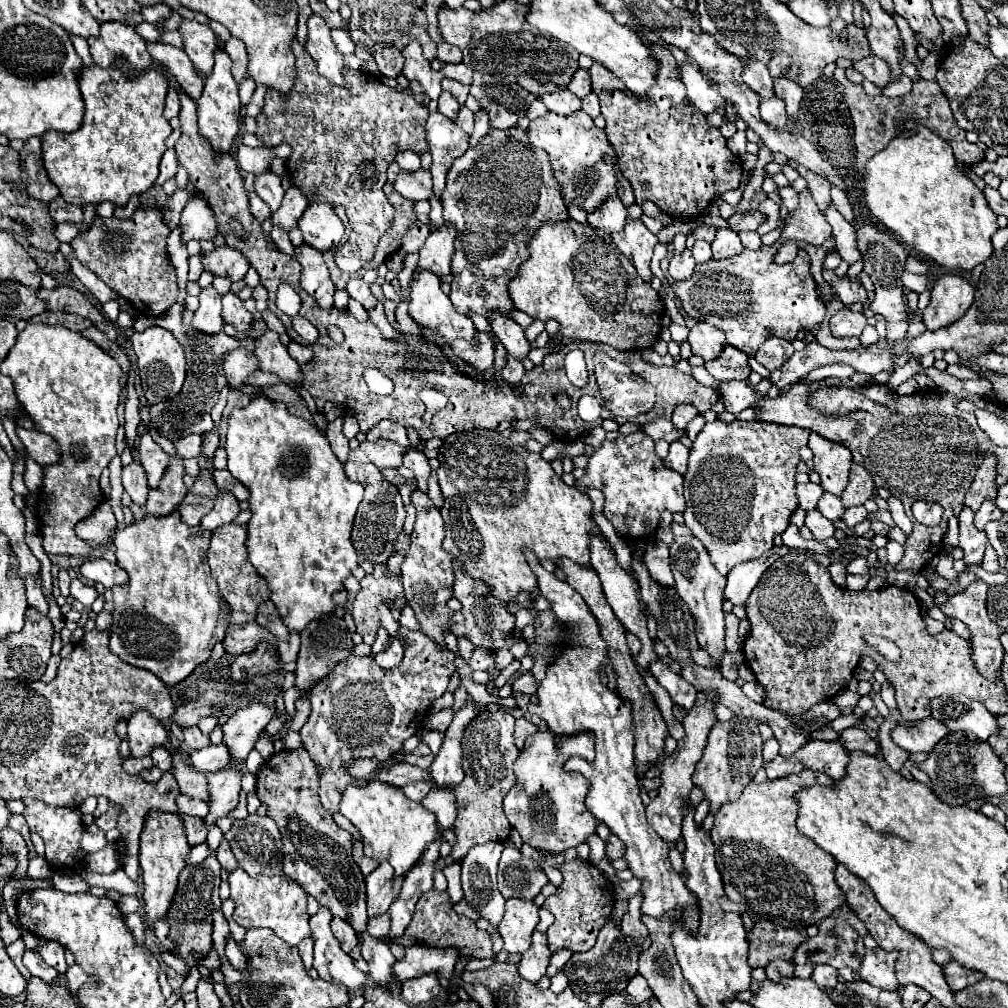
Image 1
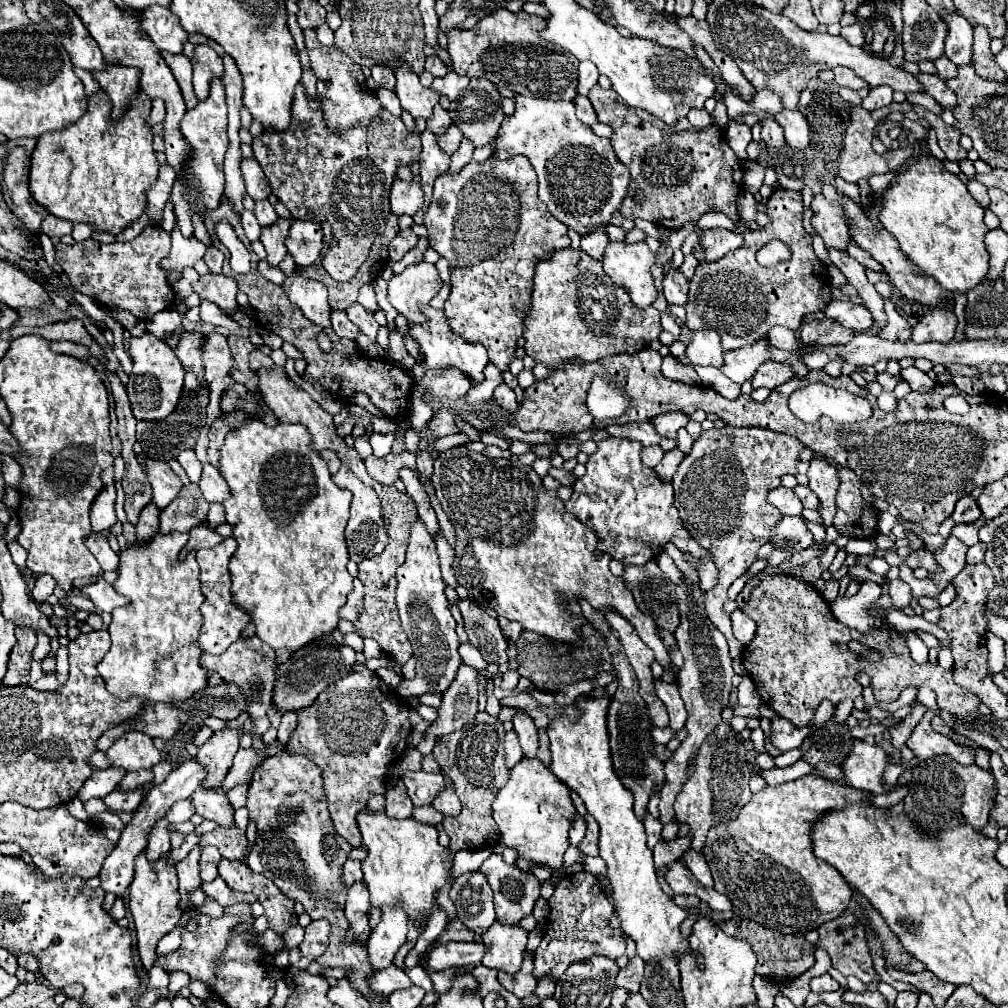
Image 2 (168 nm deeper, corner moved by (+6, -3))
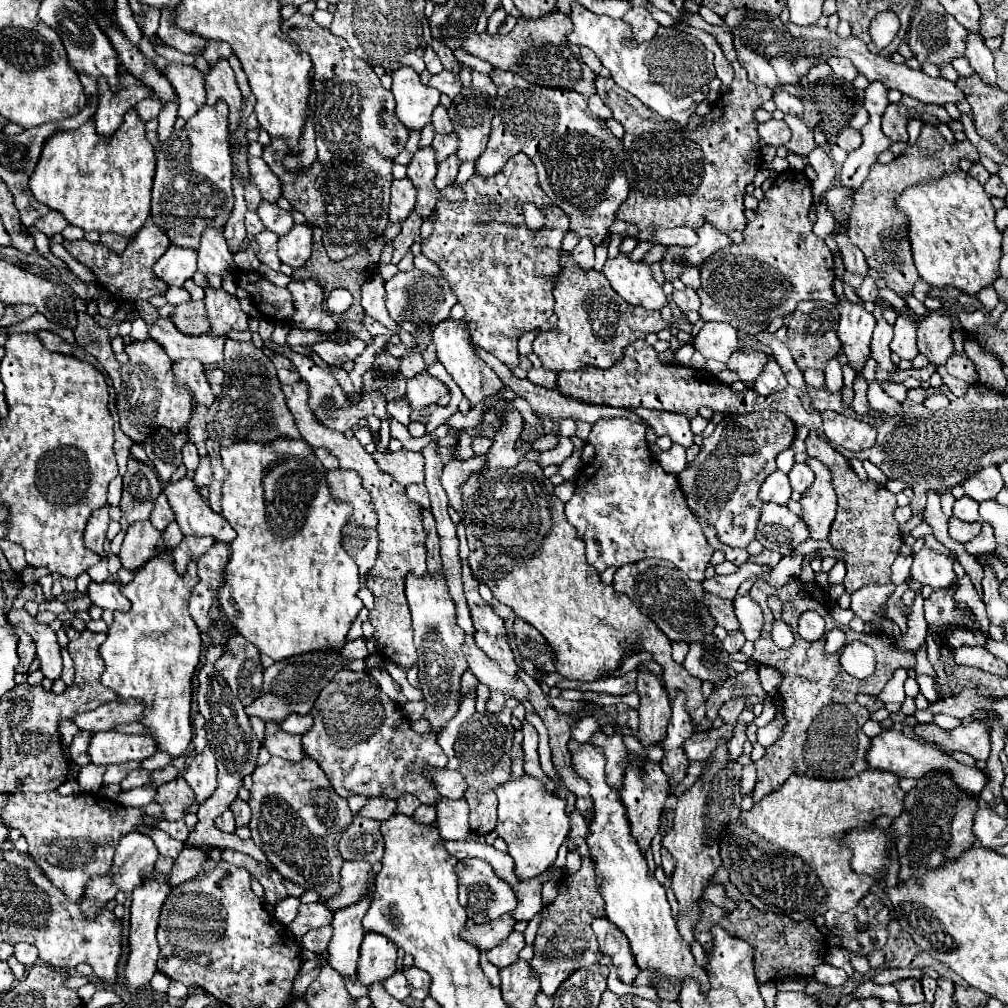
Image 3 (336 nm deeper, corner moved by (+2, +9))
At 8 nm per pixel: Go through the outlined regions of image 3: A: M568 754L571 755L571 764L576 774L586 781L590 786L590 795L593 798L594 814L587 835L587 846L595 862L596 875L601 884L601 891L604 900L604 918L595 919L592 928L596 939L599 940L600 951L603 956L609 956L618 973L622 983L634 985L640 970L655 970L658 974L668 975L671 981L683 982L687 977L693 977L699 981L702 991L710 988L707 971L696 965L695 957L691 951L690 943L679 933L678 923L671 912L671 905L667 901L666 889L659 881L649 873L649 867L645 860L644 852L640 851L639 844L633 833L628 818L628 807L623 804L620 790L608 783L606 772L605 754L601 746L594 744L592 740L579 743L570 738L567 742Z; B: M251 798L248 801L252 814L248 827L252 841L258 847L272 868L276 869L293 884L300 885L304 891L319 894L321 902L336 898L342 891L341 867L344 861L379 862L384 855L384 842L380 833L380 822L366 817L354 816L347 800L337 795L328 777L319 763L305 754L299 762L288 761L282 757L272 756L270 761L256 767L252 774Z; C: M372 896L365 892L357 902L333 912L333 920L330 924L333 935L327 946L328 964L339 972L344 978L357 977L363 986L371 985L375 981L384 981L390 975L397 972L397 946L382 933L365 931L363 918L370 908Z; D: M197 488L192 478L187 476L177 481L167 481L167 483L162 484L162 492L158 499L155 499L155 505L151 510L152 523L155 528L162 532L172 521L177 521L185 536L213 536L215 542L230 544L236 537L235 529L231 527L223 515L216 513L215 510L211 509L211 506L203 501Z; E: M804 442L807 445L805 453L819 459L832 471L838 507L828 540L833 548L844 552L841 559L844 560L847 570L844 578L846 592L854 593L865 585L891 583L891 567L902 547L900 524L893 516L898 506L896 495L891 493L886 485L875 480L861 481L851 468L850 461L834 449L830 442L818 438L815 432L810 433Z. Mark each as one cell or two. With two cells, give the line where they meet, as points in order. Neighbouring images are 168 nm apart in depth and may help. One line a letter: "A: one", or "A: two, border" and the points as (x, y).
A: two, border (604, 917), (625, 935), (630, 947), (630, 953), (634, 957), (635, 964), (640, 969)
B: two, border (354, 816), (349, 826), (338, 839), (337, 848), (344, 860)
C: two, border (366, 932), (360, 942), (356, 975)
D: two, border (162, 491), (166, 496), (171, 511), (175, 515), (175, 520)
E: one

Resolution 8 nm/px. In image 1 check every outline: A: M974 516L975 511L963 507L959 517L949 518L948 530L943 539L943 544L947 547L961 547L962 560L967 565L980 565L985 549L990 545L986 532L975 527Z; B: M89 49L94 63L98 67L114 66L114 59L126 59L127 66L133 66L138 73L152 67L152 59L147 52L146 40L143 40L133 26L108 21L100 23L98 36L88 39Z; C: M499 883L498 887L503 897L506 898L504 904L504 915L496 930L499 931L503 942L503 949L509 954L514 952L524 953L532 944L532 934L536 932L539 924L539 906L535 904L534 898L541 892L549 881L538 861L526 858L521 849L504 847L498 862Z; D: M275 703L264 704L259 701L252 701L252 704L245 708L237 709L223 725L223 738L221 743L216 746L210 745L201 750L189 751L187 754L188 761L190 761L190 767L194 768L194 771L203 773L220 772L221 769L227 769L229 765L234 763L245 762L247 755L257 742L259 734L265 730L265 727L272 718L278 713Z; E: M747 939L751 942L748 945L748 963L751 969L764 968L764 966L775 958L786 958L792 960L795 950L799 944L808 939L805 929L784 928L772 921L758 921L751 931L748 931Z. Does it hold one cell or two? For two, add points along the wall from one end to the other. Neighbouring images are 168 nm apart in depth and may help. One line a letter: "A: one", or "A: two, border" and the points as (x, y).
A: two, border (958, 517), (958, 532), (959, 546)
B: one
C: two, border (506, 899), (515, 896), (533, 900)
D: two, border (224, 742), (228, 749), (229, 757), (234, 762)
E: one

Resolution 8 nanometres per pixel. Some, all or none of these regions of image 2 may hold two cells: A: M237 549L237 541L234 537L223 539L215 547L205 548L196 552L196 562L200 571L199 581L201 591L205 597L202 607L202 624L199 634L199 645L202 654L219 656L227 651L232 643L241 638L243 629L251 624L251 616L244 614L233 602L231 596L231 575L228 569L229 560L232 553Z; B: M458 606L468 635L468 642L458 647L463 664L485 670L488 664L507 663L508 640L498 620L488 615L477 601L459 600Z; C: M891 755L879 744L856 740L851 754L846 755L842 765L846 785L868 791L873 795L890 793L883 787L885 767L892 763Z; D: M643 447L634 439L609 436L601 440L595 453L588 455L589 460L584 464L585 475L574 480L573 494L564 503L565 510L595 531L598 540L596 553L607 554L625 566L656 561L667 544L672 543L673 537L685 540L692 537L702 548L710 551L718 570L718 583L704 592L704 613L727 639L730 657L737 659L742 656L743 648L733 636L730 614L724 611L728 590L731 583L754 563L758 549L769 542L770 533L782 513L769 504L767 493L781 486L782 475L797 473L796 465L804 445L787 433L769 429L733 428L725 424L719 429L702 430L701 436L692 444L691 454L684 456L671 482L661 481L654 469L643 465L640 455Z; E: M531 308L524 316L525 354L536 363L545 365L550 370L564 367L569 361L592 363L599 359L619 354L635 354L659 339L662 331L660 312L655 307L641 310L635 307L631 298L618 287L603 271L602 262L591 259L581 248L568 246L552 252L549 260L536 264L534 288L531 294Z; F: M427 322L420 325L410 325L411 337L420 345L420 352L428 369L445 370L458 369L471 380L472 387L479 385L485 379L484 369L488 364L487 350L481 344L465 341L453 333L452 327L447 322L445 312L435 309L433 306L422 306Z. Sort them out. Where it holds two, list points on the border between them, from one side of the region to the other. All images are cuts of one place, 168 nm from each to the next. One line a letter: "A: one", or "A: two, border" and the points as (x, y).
A: one
B: two, border (468, 642), (480, 652), (482, 658), (488, 663)
C: one
D: two, border (670, 482), (673, 488), (673, 504), (684, 528), (690, 536)
E: one
F: one

